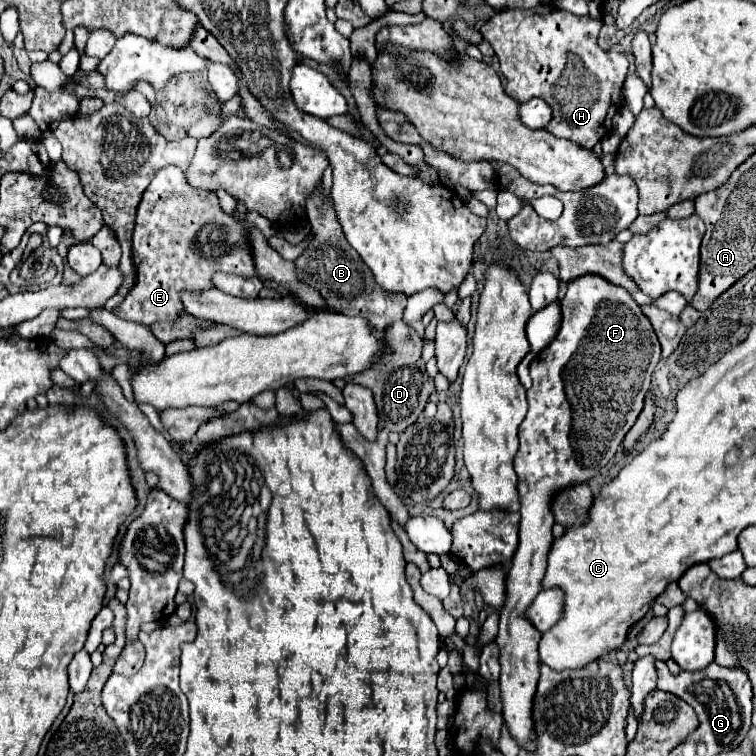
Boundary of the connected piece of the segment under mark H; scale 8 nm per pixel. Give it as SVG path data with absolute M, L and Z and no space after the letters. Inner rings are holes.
M538 5L532 9L506 9L494 13L484 27L482 37L494 47L500 71L506 77L506 93L516 101L528 101L540 97L554 109L552 121L546 125L556 137L570 139L586 149L592 149L604 135L610 133L610 117L620 107L620 91L628 71L628 59L622 51L604 51L598 45L598 31L602 21L592 17L570 15L570 11L552 9L552 5Z

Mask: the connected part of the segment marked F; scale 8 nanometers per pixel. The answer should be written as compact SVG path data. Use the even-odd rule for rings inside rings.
M578 277L568 283L568 291L560 301L562 325L554 341L536 355L530 365L532 387L528 389L528 413L520 425L520 449L514 459L514 469L518 473L518 491L522 497L520 509L520 545L512 559L512 569L506 577L506 603L500 609L500 631L496 643L500 647L500 691L502 691L502 715L510 729L510 735L518 741L520 747L534 751L534 731L532 731L532 697L536 693L536 683L540 677L540 659L538 659L538 641L542 633L530 625L526 609L532 605L534 597L542 591L542 577L548 565L550 545L554 543L552 525L554 515L550 513L550 501L558 489L570 485L586 483L592 479L608 461L616 455L626 433L638 419L644 399L650 391L650 379L656 363L660 361L660 343L658 337L646 321L640 305L632 295L618 287L610 285L604 277Z

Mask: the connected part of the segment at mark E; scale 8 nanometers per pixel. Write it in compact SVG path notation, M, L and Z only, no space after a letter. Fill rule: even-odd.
M178 167L160 169L160 173L152 179L150 187L142 195L142 201L138 205L138 215L136 215L132 259L136 265L136 283L114 313L120 319L136 321L144 325L152 325L158 321L178 323L182 313L186 313L180 301L180 293L184 293L186 289L206 291L214 287L212 275L216 271L222 271L228 275L240 275L246 279L254 275L254 261L252 261L250 245L246 241L242 225L220 209L220 201L216 193L190 187L184 177L184 171L180 171Z

